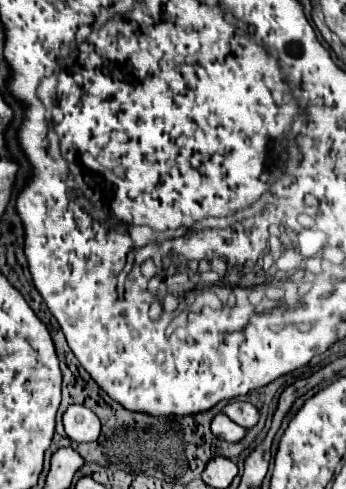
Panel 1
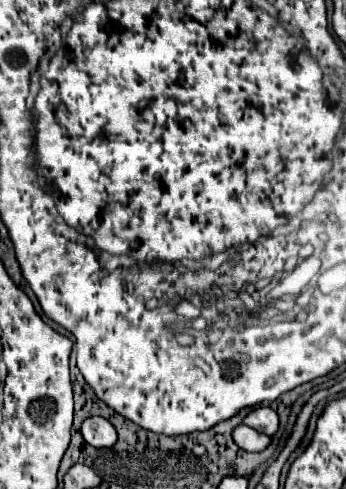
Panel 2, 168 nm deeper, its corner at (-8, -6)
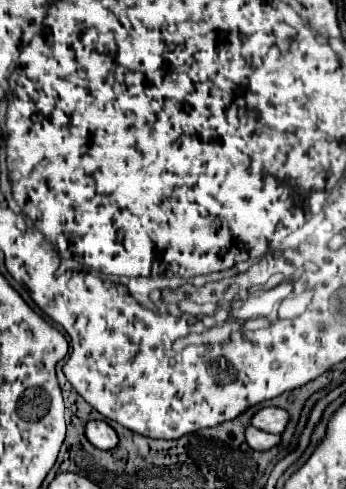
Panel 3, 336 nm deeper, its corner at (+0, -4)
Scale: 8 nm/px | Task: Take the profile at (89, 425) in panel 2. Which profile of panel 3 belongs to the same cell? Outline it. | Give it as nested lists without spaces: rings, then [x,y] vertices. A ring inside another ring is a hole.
[[[100,420],[86,424],[86,436],[100,450],[112,450],[118,446],[118,434],[106,422]]]

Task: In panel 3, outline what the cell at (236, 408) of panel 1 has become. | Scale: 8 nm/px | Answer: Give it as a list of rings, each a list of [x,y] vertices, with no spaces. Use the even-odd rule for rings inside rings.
[[[270,406],[270,408],[262,408],[254,414],[254,418],[250,420],[252,426],[264,430],[264,432],[272,432],[272,434],[282,434],[286,424],[288,424],[288,418],[290,414],[284,410],[284,408],[276,408],[276,406]]]

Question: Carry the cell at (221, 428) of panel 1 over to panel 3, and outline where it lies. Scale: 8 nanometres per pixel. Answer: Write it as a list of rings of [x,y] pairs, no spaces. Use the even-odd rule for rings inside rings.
[[[248,426],[246,428],[246,442],[250,448],[254,450],[270,450],[274,446],[280,444],[280,436],[278,434],[270,434],[270,432],[264,432],[264,430],[258,430],[254,426]]]

